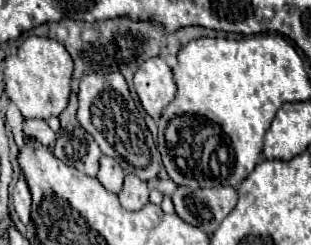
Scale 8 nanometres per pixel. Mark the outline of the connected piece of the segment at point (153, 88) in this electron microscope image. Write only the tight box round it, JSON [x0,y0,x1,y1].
[134,57,176,119]

